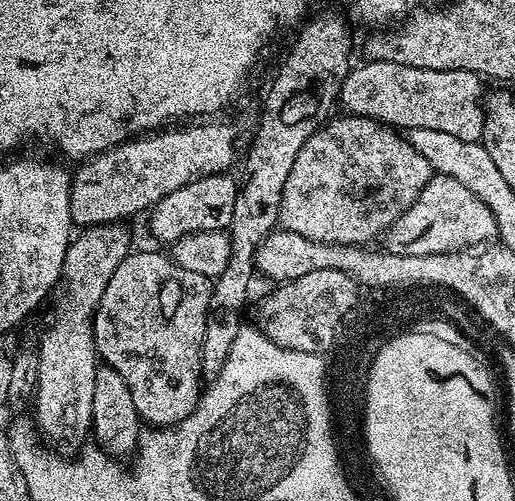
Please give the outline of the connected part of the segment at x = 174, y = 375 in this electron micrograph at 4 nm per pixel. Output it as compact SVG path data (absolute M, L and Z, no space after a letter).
M131 251L120 267L112 271L112 279L108 279L108 287L104 287L104 295L94 316L94 346L99 358L112 366L124 383L128 383L138 416L150 427L180 423L198 406L198 398L204 389L200 359L212 288L211 278L196 275L196 271L184 271L184 267L162 253Z

